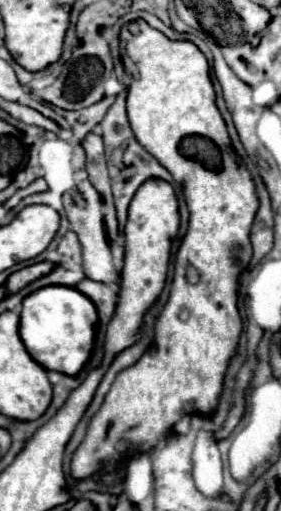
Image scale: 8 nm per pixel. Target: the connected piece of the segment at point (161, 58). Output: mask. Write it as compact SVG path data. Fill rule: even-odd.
M145 20L127 22L120 31L120 54L124 69L133 80L128 87L127 116L135 138L153 154L175 178L181 182L185 202L189 208L189 228L175 256L175 274L171 282L169 300L155 320L153 346L129 368L121 370L111 384L99 412L91 418L85 440L73 452L71 472L79 480L89 480L91 474L105 462L125 456L125 452L149 452L161 436L173 428L181 416L199 412L207 416L217 408L219 392L223 388L223 376L231 356L237 352L237 340L241 334L241 318L237 312L237 286L239 274L251 260L249 232L259 208L255 184L247 170L243 170L231 152L231 140L225 128L225 120L215 106L215 90L209 78L209 64L203 52L189 40L169 40L163 32L151 28ZM183 136L207 136L221 148L221 170L209 170L201 162L193 162L179 152ZM189 272L197 272L197 283L188 282Z

